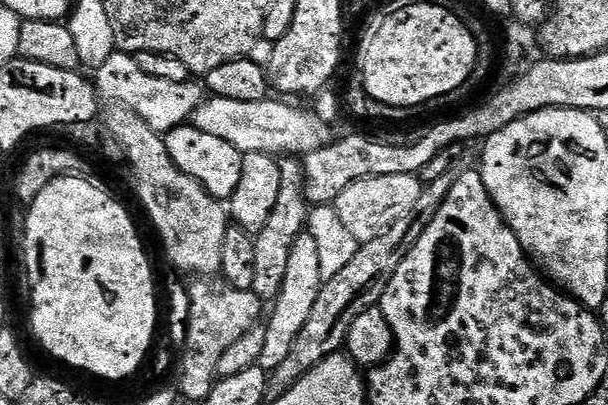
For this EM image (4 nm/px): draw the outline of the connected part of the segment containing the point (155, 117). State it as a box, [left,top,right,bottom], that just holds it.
[93,50,205,134]

